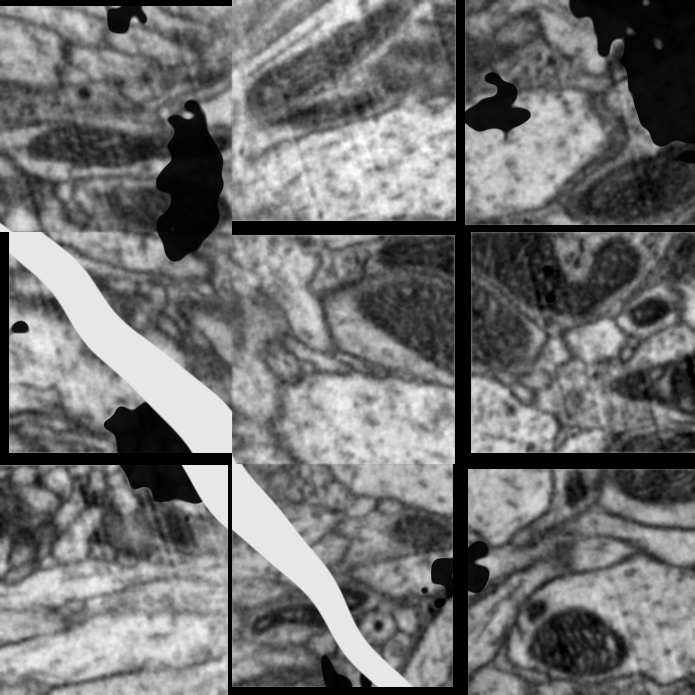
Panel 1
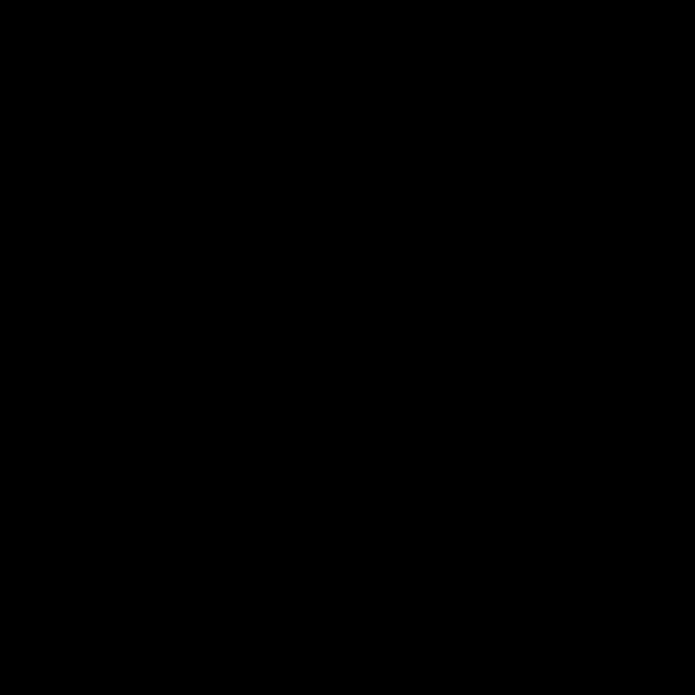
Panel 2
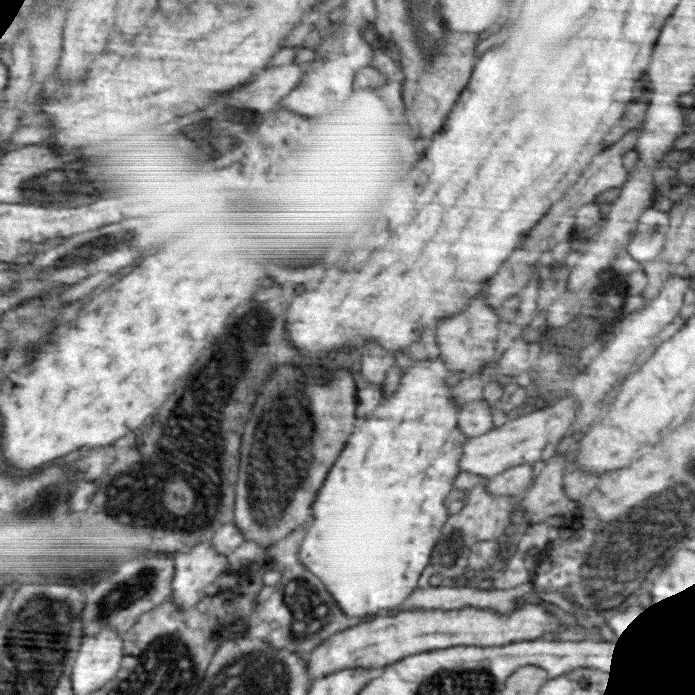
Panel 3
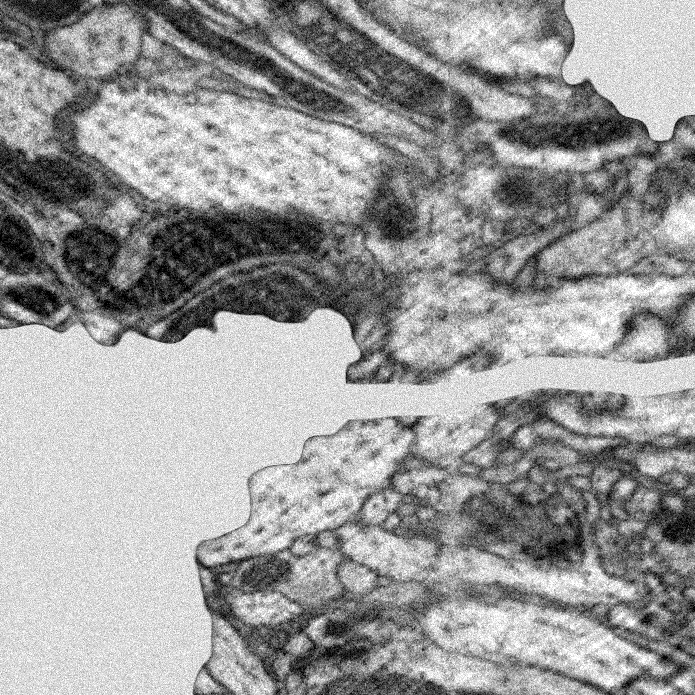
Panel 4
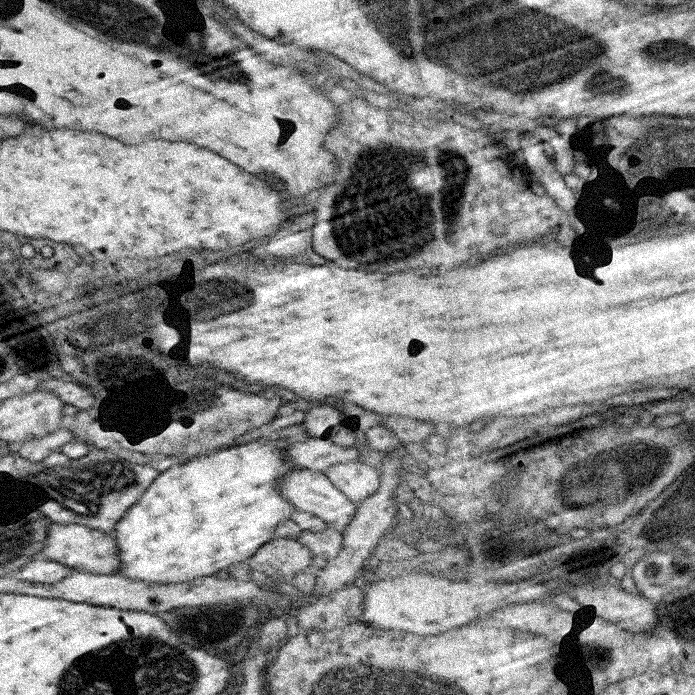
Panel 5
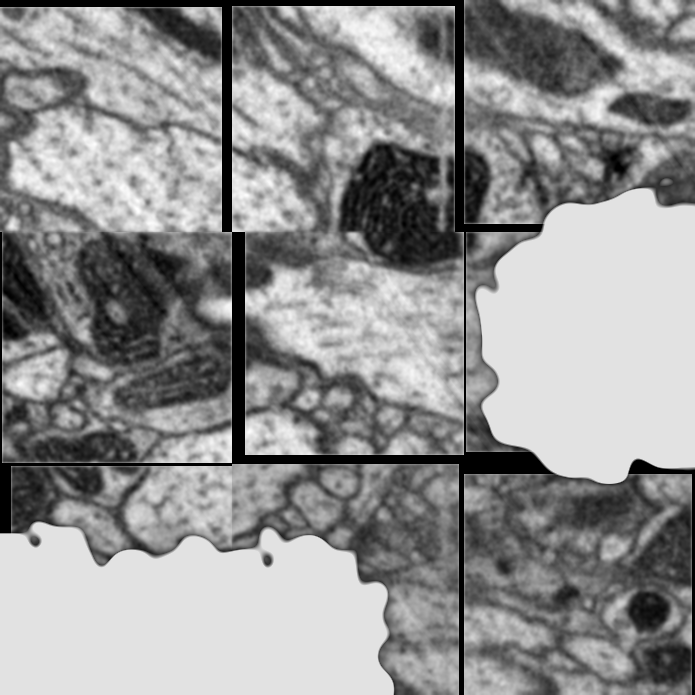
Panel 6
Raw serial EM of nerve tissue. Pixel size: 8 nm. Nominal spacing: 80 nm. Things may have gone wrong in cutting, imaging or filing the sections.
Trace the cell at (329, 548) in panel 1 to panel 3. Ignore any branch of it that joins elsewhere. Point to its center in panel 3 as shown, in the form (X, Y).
(516, 480)

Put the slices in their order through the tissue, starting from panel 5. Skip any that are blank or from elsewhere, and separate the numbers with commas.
5, 6, 3, 4, 1

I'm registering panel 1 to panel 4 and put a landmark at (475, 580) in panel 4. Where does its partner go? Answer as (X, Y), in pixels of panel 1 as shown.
(204, 587)

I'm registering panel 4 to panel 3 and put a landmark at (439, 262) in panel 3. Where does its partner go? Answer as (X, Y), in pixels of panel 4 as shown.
(468, 352)

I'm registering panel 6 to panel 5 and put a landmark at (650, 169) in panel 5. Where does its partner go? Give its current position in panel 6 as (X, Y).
(668, 196)

